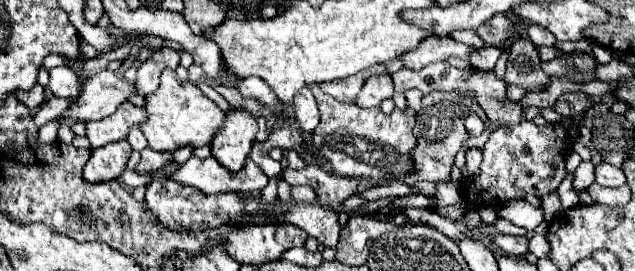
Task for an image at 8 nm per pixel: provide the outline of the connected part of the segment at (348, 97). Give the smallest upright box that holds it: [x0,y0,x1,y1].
[320,65,386,103]

